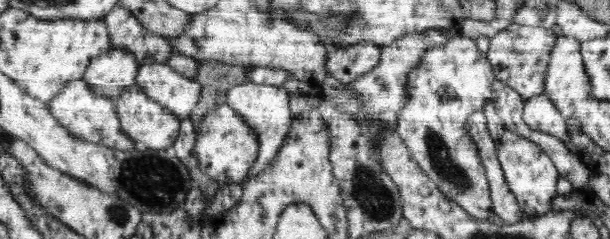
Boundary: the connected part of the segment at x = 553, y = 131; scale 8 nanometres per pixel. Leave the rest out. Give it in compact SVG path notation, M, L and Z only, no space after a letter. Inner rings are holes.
M543 94L524 100L522 118L535 135L549 134L561 141L568 137L566 119Z

